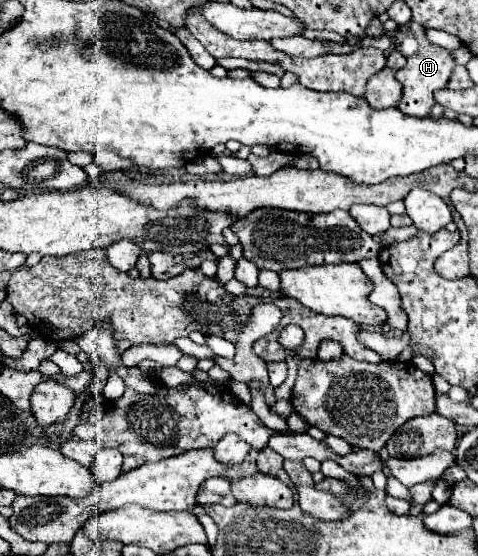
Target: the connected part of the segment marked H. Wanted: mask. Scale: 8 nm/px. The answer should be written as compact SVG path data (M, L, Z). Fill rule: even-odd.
M407 22L405 26L399 26L399 28L397 28L397 38L399 38L399 50L401 50L401 52L405 54L405 58L407 58L407 64L395 74L395 78L397 78L397 80L401 82L401 86L403 86L403 96L401 96L399 104L397 104L397 108L399 108L403 114L407 114L407 116L427 118L427 116L431 114L433 104L435 104L433 92L447 86L449 76L451 76L451 70L455 68L453 56L451 56L449 50L431 44L431 42L425 38L425 28L419 26L417 22ZM403 42L407 42L405 46L415 44L415 48L411 50L411 54L407 54L409 50L403 48Z

